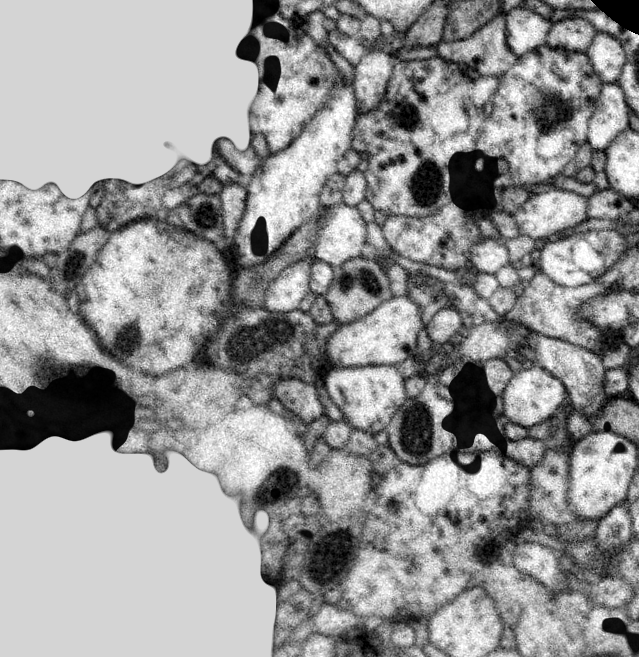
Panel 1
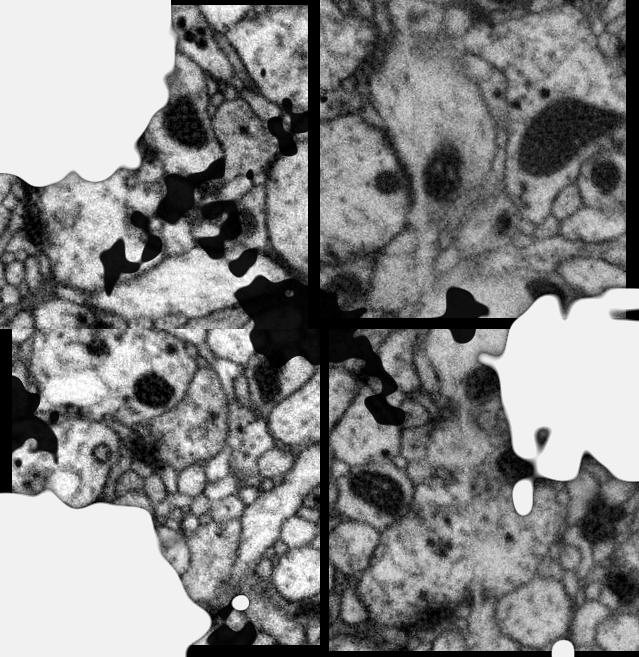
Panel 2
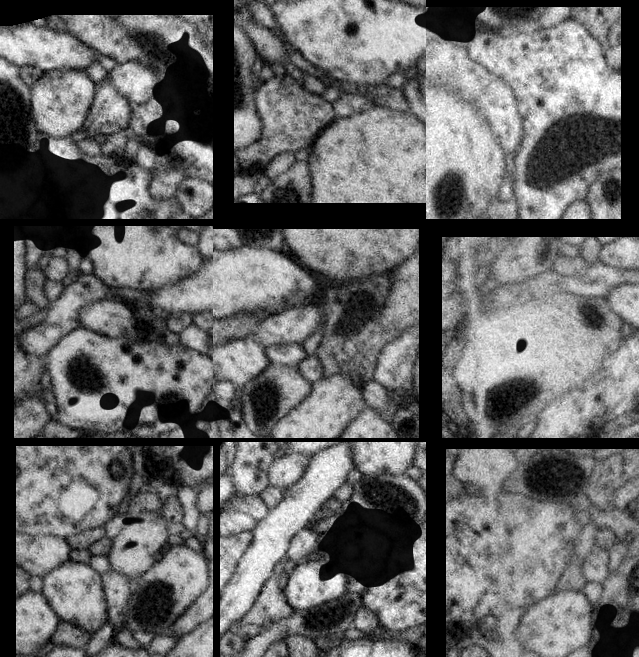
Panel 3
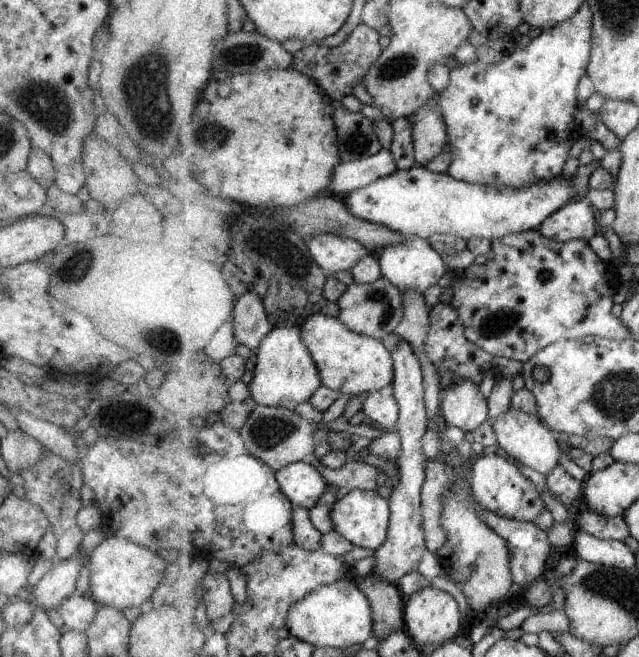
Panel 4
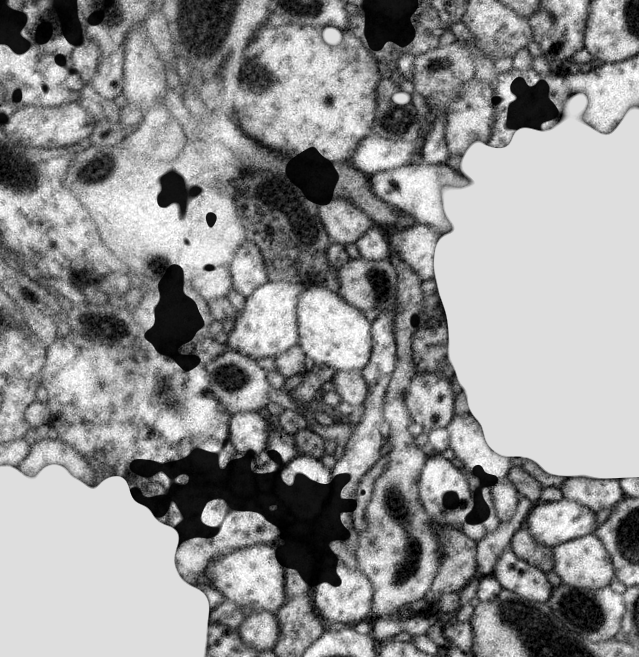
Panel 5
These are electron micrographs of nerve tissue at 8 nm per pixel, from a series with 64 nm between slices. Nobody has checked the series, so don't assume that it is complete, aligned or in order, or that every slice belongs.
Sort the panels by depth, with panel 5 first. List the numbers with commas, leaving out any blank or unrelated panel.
5, 4, 1, 2, 3

